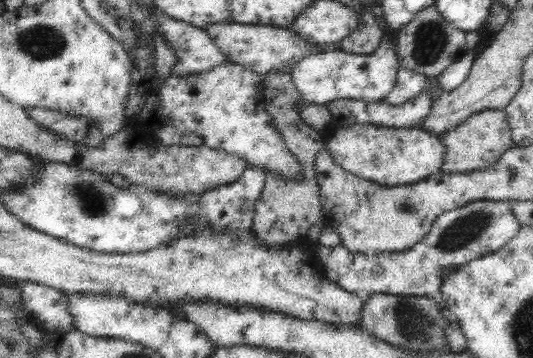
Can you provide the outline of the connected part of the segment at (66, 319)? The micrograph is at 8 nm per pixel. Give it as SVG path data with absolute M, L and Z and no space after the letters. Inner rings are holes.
M25 281L18 283L24 307L41 330L67 331L74 328L64 294L57 289Z

